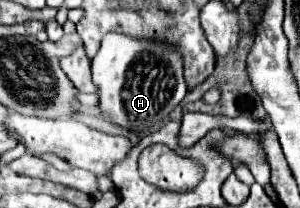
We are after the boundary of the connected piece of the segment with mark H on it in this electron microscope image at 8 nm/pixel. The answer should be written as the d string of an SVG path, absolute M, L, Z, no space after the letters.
M107 34L101 42L99 54L91 62L91 72L99 92L101 114L109 122L139 134L143 130L159 128L187 94L183 58L173 46L165 42Z

